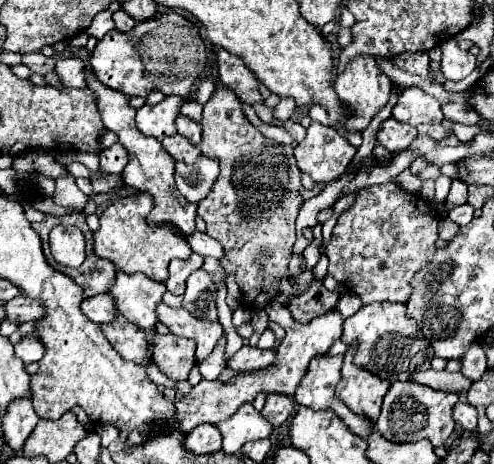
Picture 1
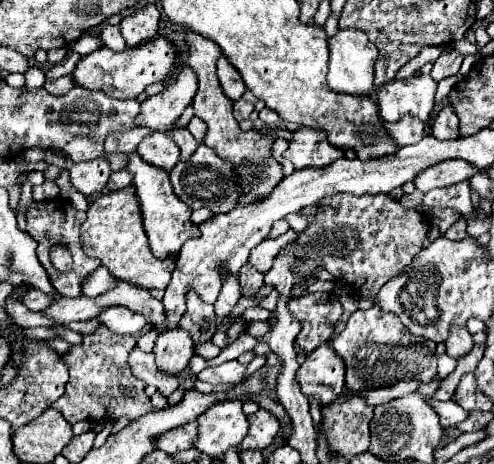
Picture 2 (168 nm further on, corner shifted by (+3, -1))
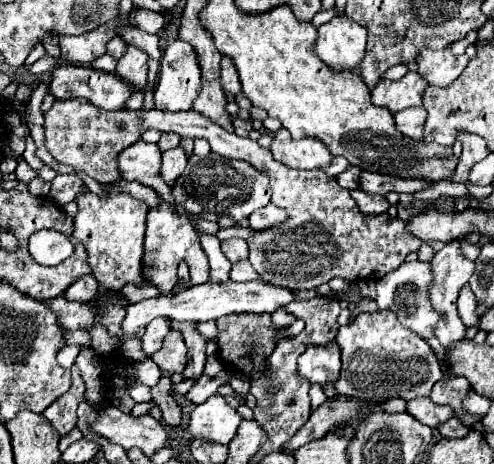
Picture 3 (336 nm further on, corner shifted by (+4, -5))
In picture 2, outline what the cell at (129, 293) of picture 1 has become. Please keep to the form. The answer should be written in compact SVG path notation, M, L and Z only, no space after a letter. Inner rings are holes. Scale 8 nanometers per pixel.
M97 267L97 271L93 271L93 275L85 277L85 281L81 283L81 293L87 297L97 297L115 287L115 283L117 279L113 279L105 267Z

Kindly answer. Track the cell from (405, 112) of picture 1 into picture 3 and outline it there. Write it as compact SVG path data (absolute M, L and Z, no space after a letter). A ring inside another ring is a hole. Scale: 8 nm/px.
M410 71L400 81L382 79L372 89L372 103L378 107L386 107L392 113L398 113L408 107L420 107L422 93L426 87L428 87L428 83L422 79L422 75L414 73L414 71Z

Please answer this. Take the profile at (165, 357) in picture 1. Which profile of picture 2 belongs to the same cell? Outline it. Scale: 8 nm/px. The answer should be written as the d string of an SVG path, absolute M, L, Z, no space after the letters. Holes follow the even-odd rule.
M177 327L173 331L159 333L153 353L161 371L177 375L189 365L189 359L195 353L195 343L187 331Z

